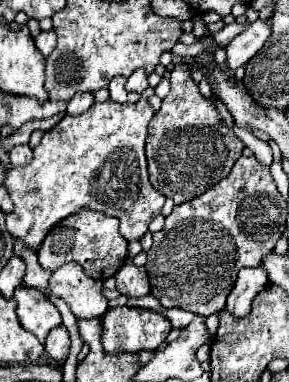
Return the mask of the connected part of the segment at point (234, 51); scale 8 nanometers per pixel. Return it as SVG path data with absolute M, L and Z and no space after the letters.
M256 20L244 32L240 32L228 46L226 46L226 66L228 70L236 70L246 66L246 62L262 48L262 44L270 36L270 22Z

